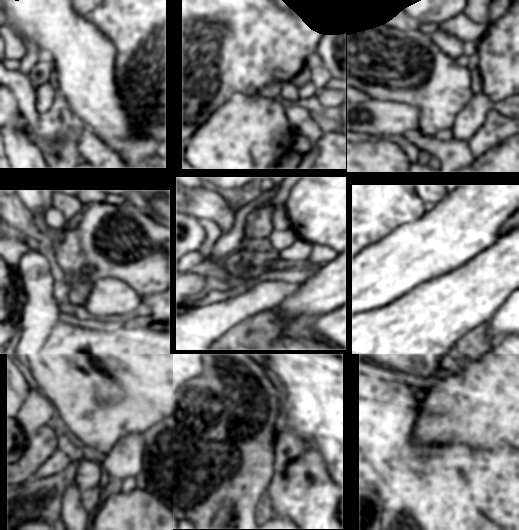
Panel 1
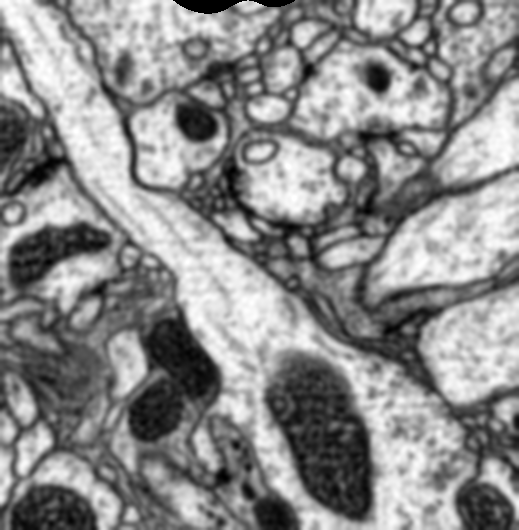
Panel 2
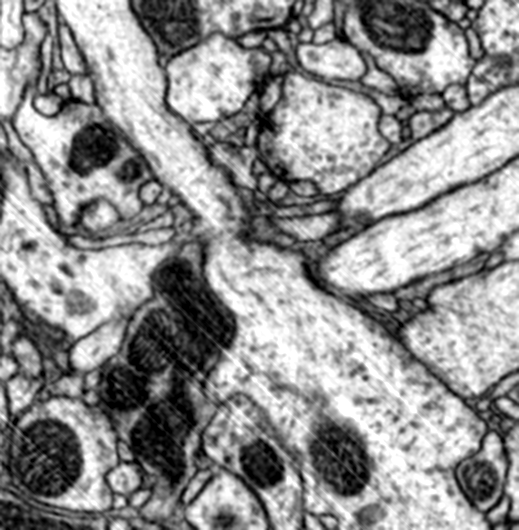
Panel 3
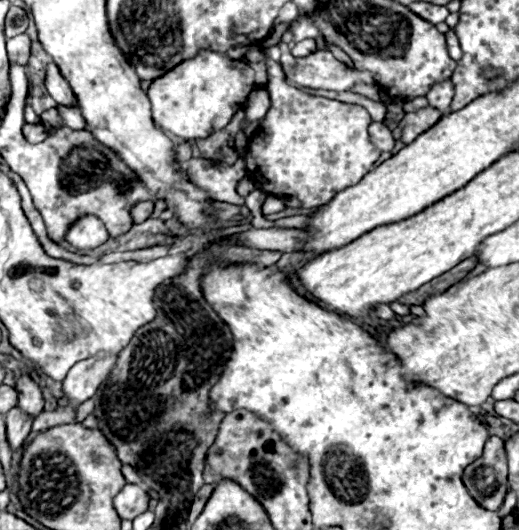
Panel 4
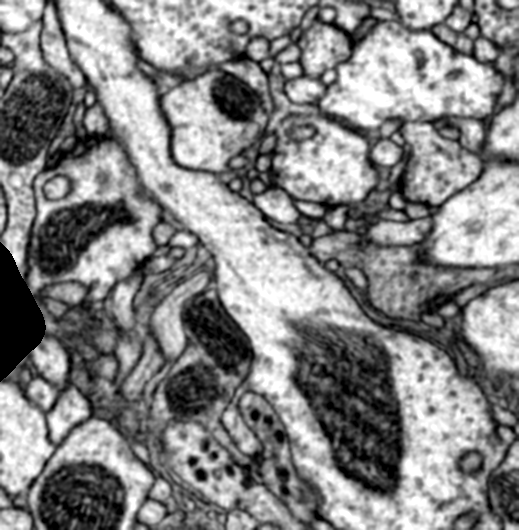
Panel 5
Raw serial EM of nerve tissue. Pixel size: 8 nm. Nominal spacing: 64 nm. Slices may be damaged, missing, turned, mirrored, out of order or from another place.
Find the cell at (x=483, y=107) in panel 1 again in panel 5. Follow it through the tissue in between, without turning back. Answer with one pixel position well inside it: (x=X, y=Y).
(x=472, y=133)

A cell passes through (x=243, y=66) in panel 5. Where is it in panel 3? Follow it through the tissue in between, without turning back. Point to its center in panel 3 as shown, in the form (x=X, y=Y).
(x=255, y=39)

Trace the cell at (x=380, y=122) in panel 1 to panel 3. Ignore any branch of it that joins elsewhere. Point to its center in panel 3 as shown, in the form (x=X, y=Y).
(x=336, y=61)

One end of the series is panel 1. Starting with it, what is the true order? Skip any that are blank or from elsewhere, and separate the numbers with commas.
1, 4, 3, 2, 5

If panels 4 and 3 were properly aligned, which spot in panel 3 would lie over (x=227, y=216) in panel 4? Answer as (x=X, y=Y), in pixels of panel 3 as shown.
(x=237, y=200)

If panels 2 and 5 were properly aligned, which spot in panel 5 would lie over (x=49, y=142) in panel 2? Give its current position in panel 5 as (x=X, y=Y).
(x=89, y=117)

